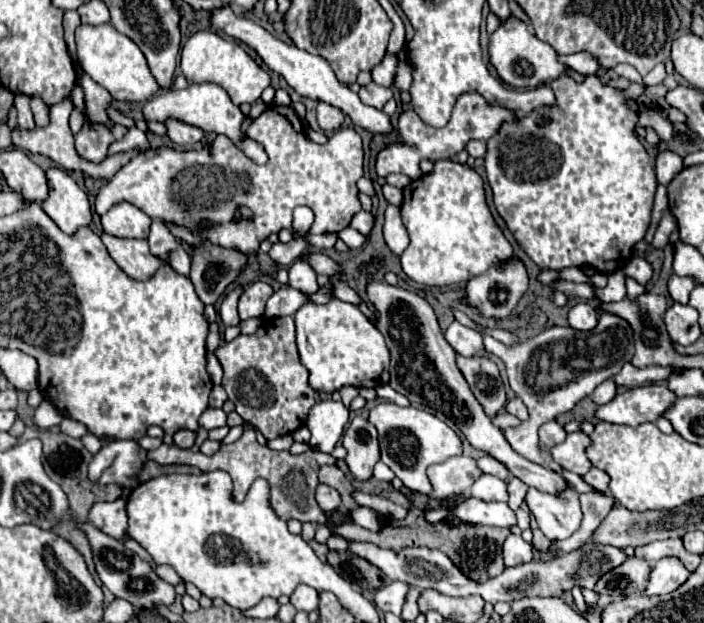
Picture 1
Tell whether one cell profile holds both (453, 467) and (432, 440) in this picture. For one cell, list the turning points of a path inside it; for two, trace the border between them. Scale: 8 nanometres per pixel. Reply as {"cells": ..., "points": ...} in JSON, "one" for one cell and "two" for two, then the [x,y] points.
{"cells":"two","points":[[431,496],[433,492],[433,486],[430,482],[430,479],[428,478],[427,469],[431,465],[445,462],[449,457],[463,455]]}

